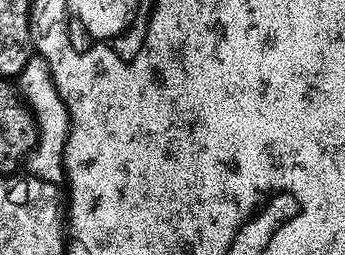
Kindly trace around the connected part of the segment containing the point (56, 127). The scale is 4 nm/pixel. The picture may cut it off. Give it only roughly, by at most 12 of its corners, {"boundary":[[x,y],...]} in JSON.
{"boundary":[[44,59],[16,82],[38,125],[24,166],[61,183],[70,113]]}

